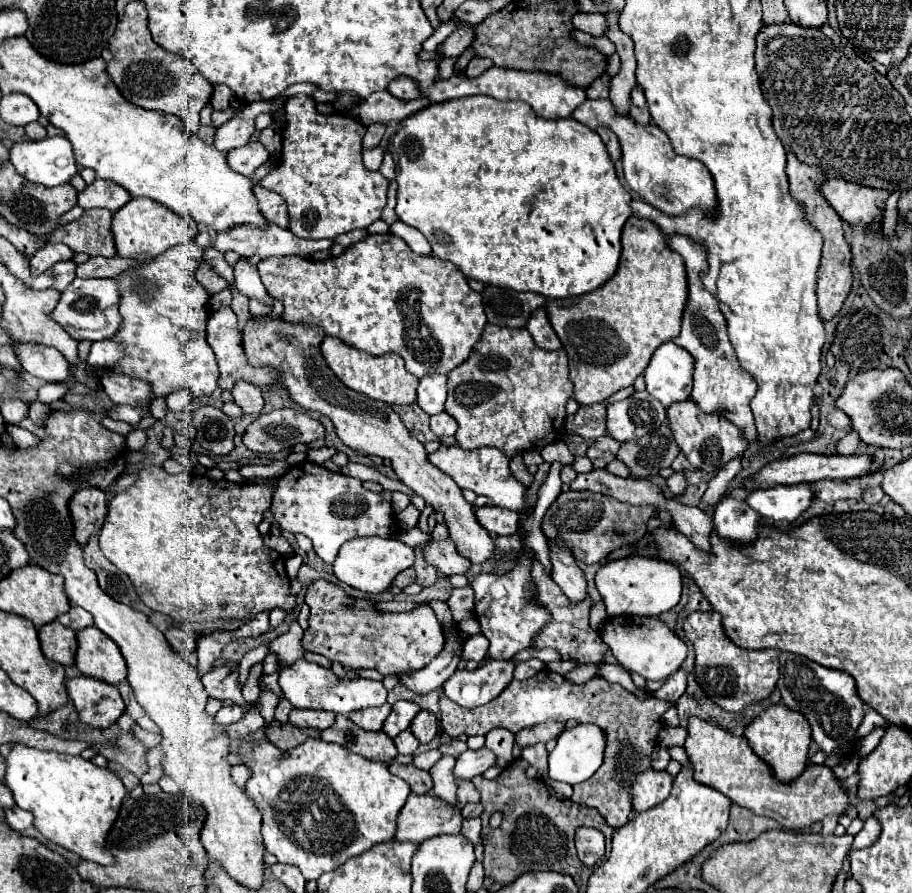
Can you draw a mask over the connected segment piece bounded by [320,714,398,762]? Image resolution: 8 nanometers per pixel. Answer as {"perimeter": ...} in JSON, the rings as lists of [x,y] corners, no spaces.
{"perimeter":[[[336,716],[334,726],[322,730],[320,736],[324,742],[334,742],[346,746],[350,752],[356,752],[368,760],[392,762],[398,756],[398,750],[390,736],[380,732],[366,732],[352,724],[346,716]]]}

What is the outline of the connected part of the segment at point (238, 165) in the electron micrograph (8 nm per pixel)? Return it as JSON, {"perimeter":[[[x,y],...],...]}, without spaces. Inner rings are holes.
{"perimeter":[[[248,142],[242,148],[236,148],[228,154],[228,166],[242,174],[242,176],[252,176],[258,166],[262,166],[268,160],[268,152],[260,142]]]}

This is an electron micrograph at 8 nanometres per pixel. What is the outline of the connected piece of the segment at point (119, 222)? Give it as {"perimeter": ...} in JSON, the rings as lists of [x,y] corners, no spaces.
{"perimeter":[[[132,198],[124,208],[120,208],[114,214],[112,234],[114,234],[118,256],[146,262],[164,254],[172,246],[178,246],[186,240],[196,238],[198,226],[192,218],[172,214],[170,210],[166,210],[166,206],[160,206],[158,202],[152,202],[148,198]]]}

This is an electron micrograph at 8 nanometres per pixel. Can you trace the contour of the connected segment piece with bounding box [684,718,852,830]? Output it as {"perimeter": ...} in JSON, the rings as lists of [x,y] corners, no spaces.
{"perimeter":[[[688,720],[688,740],[684,748],[692,760],[696,782],[716,788],[734,804],[744,806],[758,816],[774,818],[788,830],[802,830],[806,826],[818,824],[824,820],[824,816],[840,818],[852,808],[848,794],[840,786],[840,778],[832,768],[824,764],[806,764],[804,772],[796,780],[780,782],[776,780],[772,768],[752,752],[744,736],[732,736],[706,720]]]}

